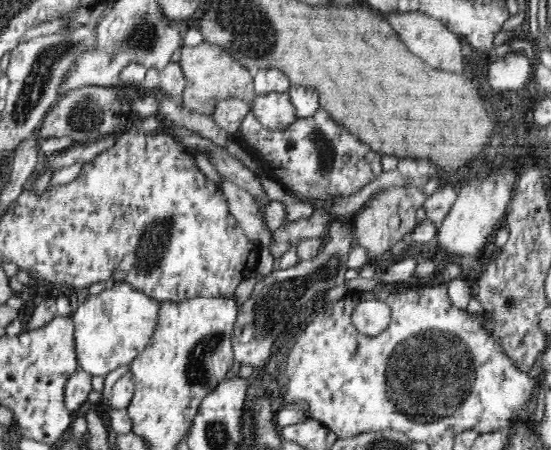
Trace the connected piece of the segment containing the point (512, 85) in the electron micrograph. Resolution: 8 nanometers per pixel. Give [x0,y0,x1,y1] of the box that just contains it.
[489,51,530,91]

